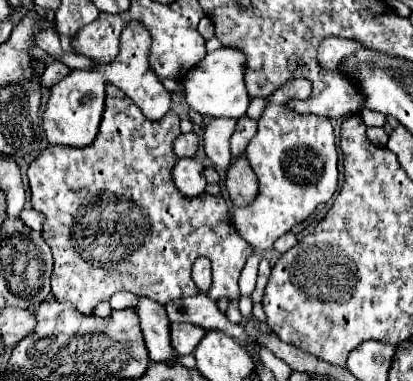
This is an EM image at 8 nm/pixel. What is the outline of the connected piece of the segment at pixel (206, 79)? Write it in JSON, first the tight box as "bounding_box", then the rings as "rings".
{"bounding_box":[185,48,249,118],"rings":[[[219,48],[209,52],[195,68],[185,76],[185,100],[187,104],[209,118],[243,118],[249,106],[249,94],[243,82],[247,72],[245,54],[235,48]]]}

